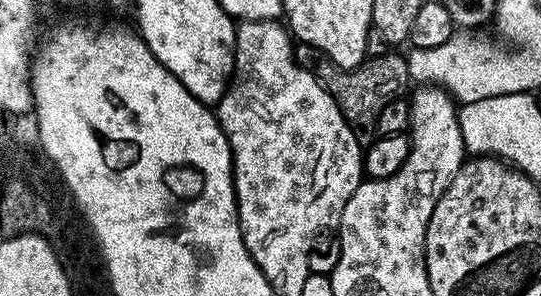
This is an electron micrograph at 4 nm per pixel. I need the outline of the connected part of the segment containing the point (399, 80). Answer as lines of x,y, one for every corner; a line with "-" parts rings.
389,52
385,56
367,58
360,66
355,66
351,70
335,72
331,80
328,80
328,90
351,129
358,134
360,145
370,145
373,140
372,134
376,131
371,122
371,106
379,106
380,110
383,109
389,100
403,92
402,88
405,84
408,85
410,77
406,57
402,53
399,55

